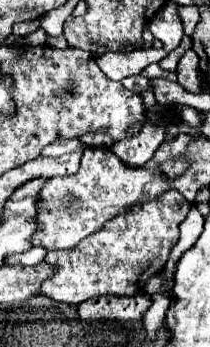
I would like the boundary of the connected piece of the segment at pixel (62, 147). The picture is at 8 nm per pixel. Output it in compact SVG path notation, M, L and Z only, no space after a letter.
M61 139L51 143L51 147L47 147L43 151L43 155L63 155L63 153L73 153L73 151L85 151L89 145L85 145L81 139Z

